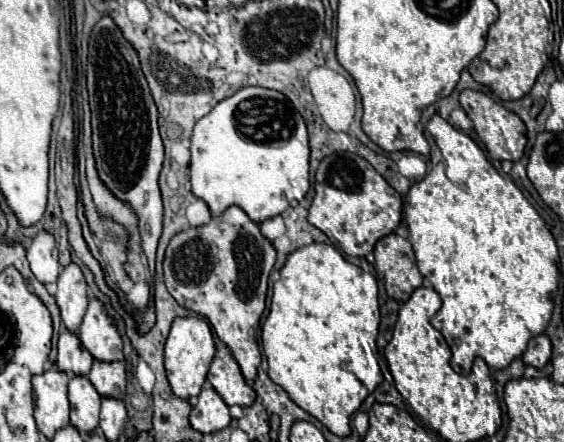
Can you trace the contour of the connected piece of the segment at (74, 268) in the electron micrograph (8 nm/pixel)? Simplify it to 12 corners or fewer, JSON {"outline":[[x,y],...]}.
{"outline":[[70,263],[54,295],[62,325],[78,333],[88,307],[86,281]]}

